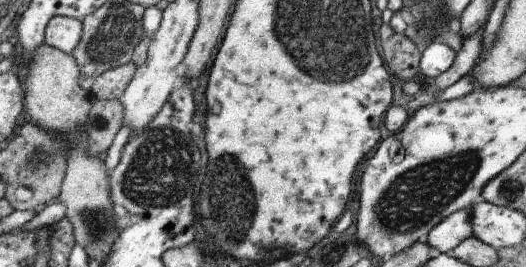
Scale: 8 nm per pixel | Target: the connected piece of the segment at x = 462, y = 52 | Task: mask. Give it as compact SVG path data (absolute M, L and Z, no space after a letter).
M486 23L482 25L482 29L478 29L476 33L472 33L472 35L468 35L468 37L462 39L460 50L455 53L450 67L433 79L432 83L434 83L434 87L438 91L442 91L456 83L472 67L472 63L476 61L476 57L480 53L484 27L486 27Z

